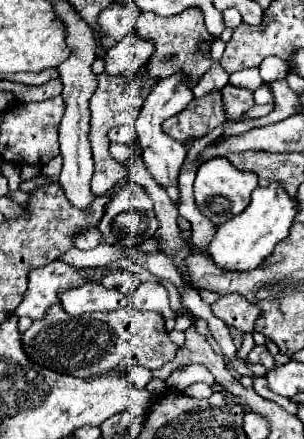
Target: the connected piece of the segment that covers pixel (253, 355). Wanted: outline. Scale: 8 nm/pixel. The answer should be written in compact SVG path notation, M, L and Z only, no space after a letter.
M256 345L250 352L247 363L260 363L264 365L268 370L274 368L274 358L269 353L268 349L264 345Z

